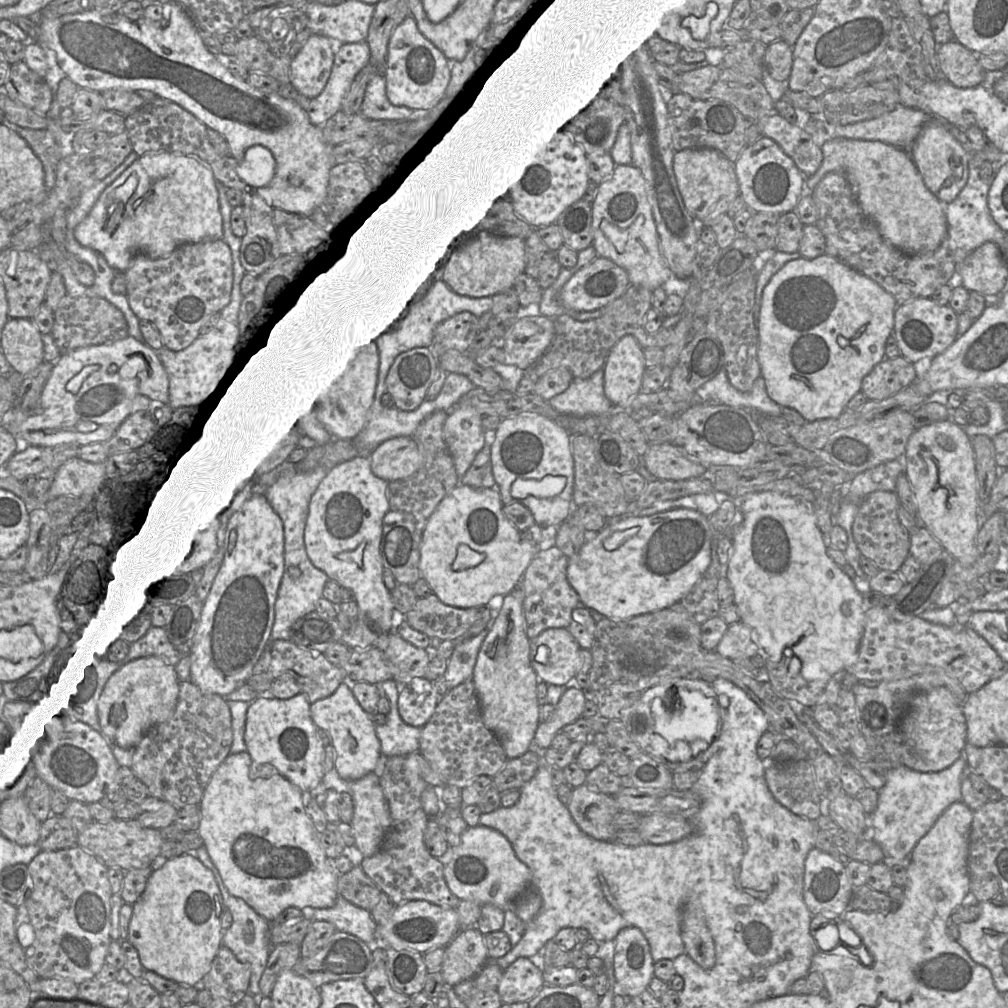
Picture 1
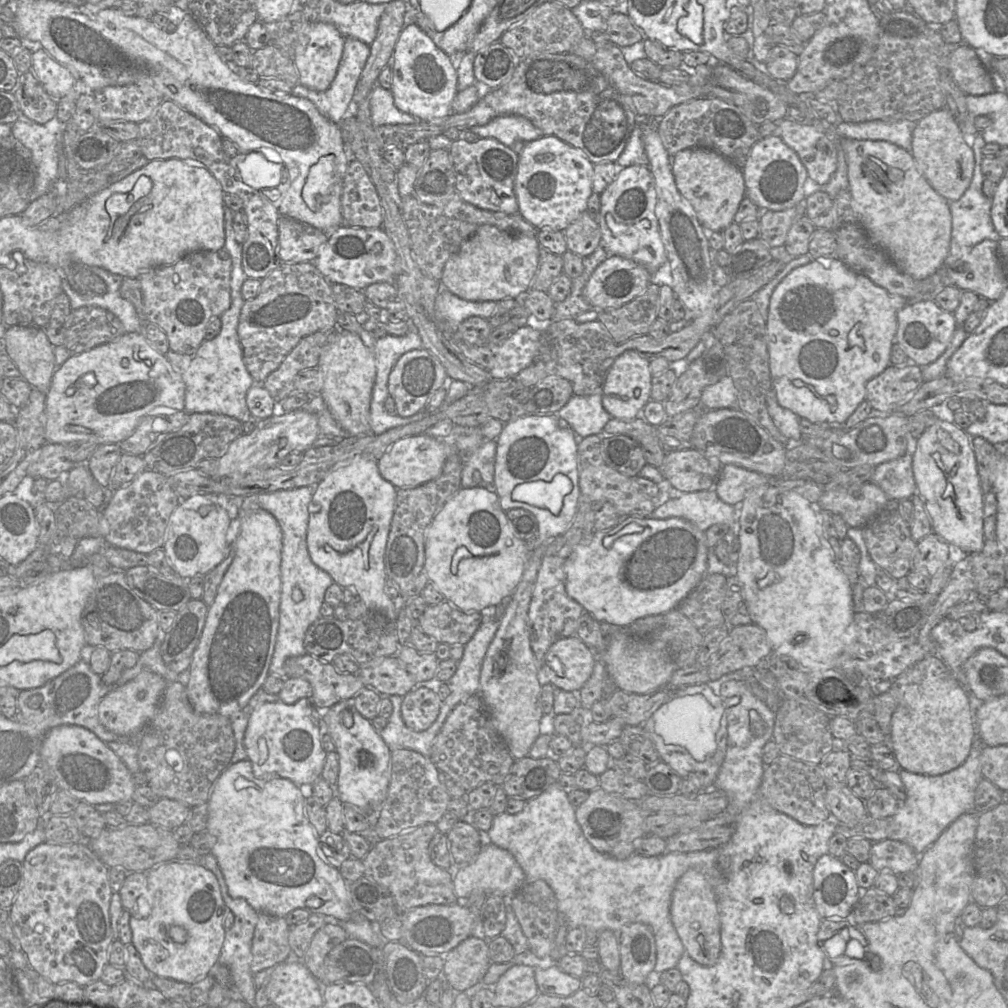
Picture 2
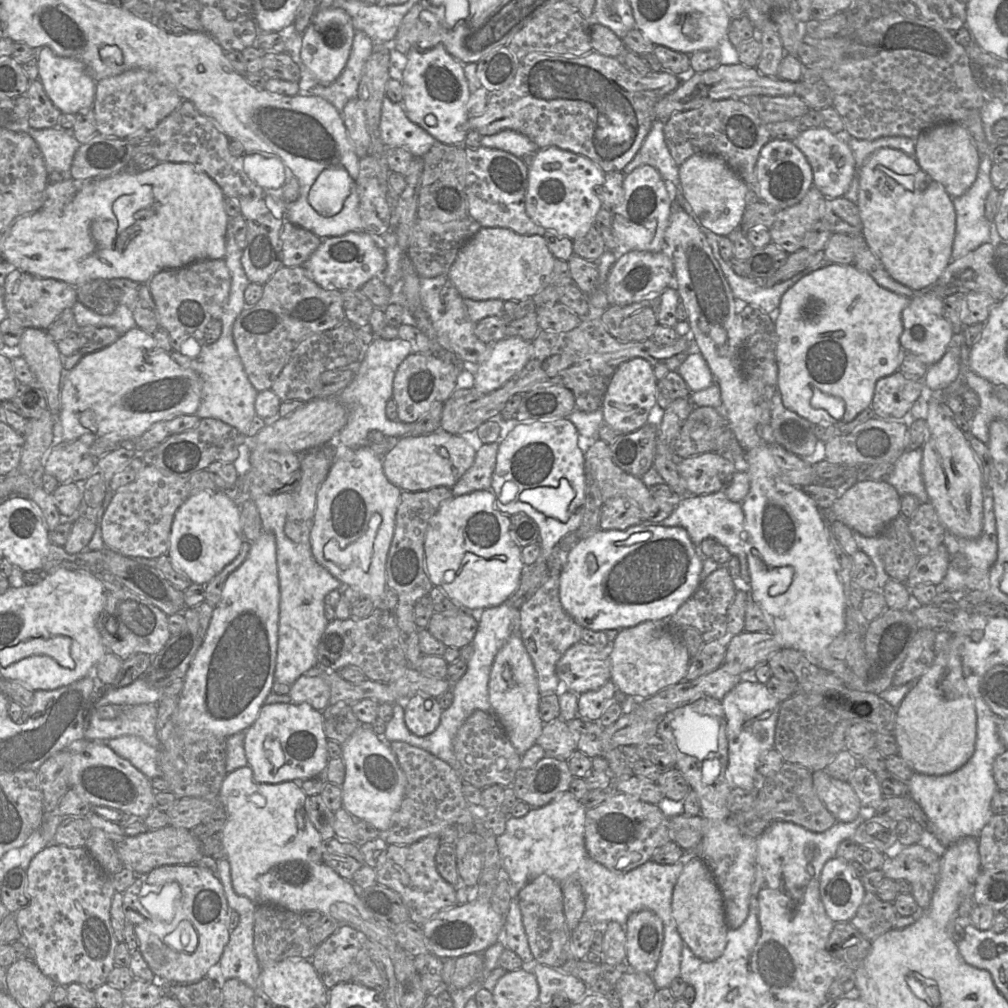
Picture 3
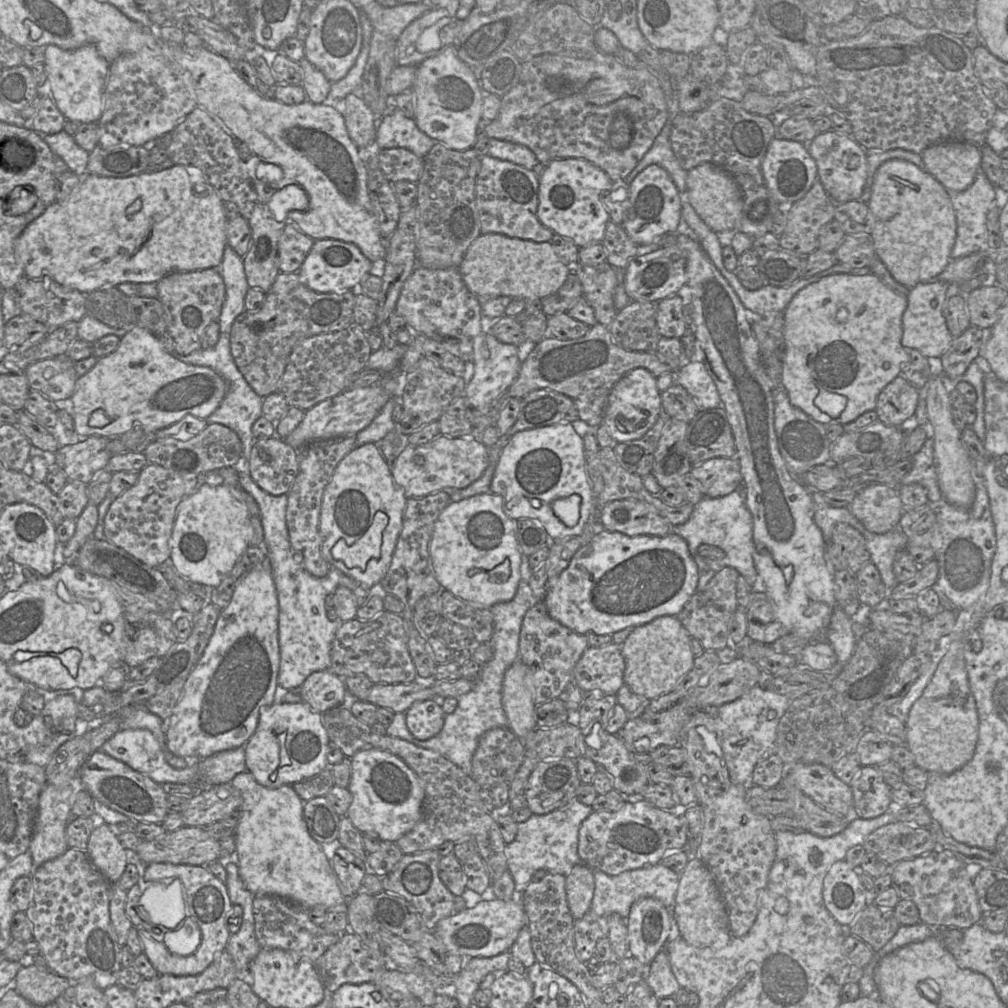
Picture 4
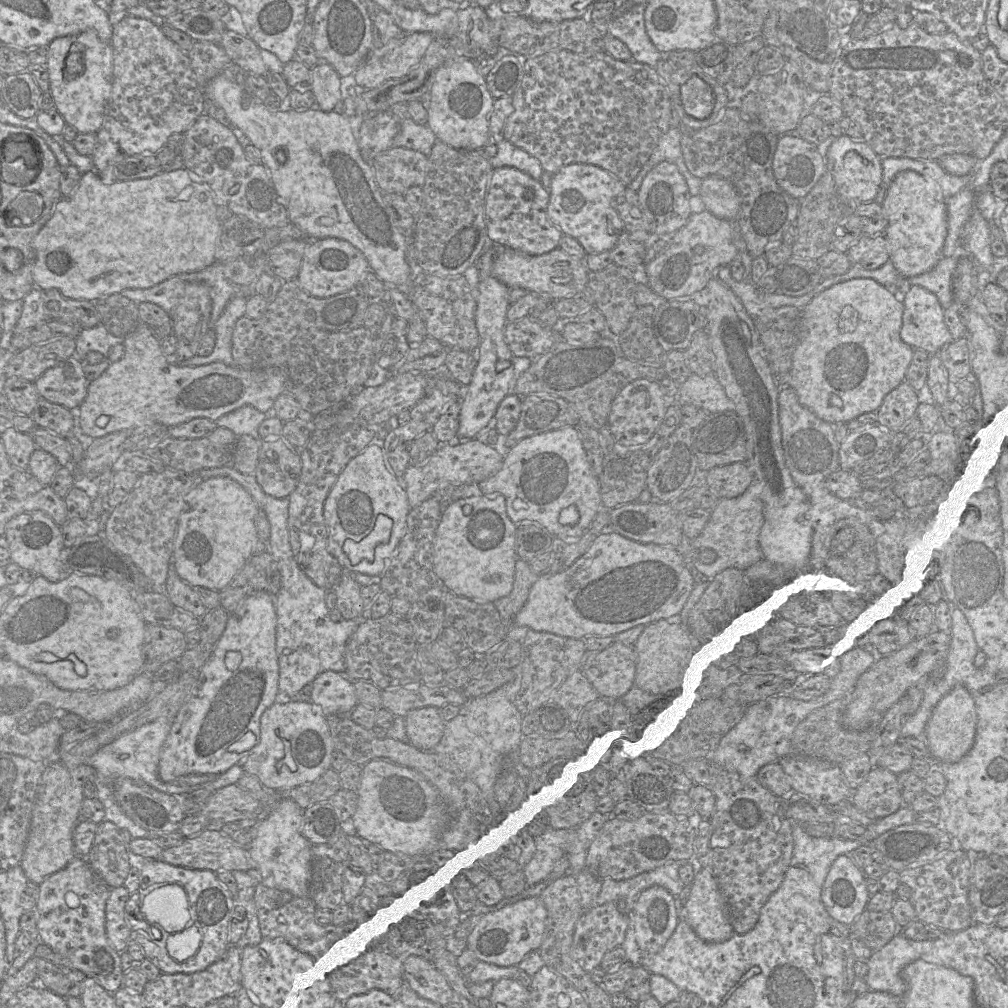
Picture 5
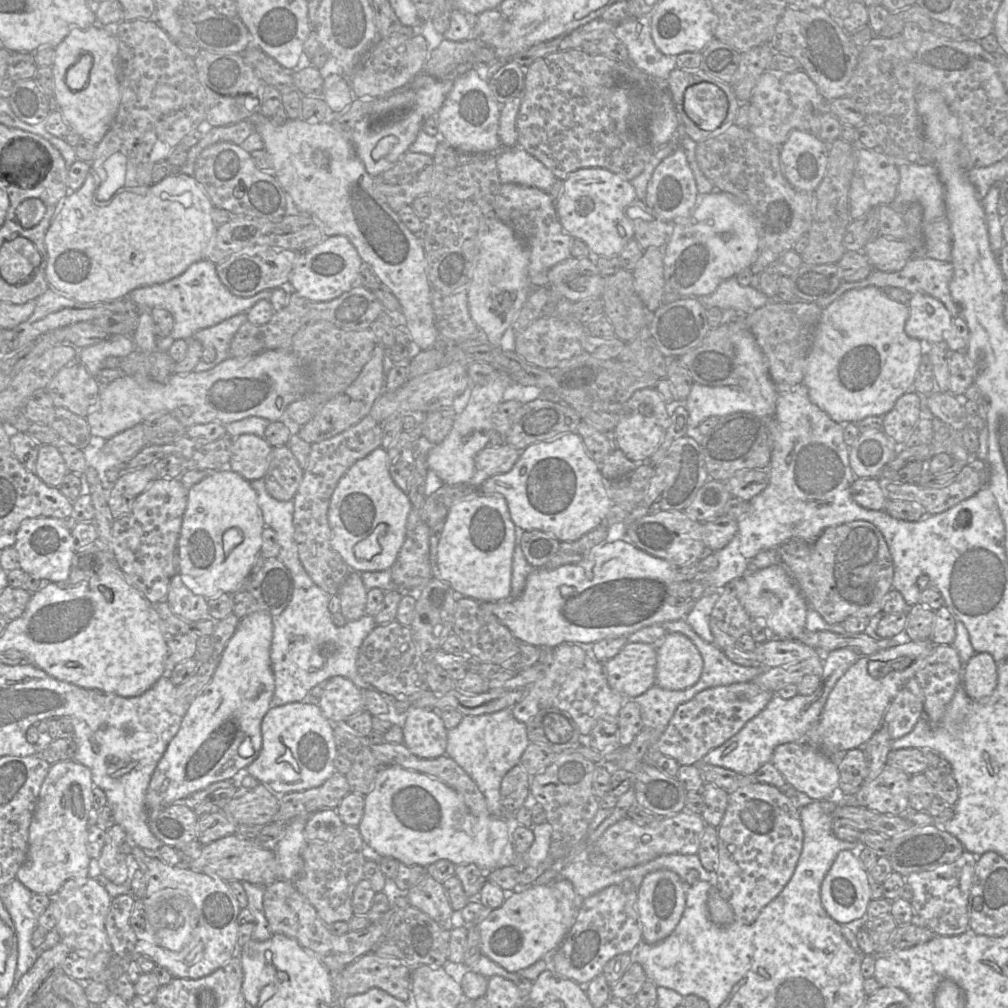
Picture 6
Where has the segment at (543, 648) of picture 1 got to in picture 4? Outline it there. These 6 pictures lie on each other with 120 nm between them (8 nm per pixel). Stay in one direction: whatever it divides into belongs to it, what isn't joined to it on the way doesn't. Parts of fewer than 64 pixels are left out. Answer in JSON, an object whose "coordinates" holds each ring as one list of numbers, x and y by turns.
{"coordinates":[[621,645,589,646,574,667,573,683,584,692,600,690,605,695,616,695,624,685,624,671]]}

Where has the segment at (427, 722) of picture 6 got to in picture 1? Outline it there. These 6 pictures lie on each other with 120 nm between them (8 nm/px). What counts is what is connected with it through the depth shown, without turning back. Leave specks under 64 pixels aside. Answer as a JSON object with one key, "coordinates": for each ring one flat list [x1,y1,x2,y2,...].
{"coordinates":[[423,677,414,678,400,686,399,715,406,724,422,728,433,715,439,699,433,682]]}

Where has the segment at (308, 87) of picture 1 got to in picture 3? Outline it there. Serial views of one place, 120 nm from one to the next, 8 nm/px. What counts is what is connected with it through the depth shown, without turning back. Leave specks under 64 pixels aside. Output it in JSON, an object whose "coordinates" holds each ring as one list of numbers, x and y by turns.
{"coordinates":[[327,8,314,15,302,34,300,58,320,85,331,84,348,60,355,29,350,16,341,8]]}

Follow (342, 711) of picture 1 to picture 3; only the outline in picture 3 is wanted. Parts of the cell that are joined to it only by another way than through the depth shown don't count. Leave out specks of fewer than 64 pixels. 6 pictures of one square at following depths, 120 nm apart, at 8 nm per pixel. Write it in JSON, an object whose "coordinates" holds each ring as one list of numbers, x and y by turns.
{"coordinates":[[361,725,341,745,345,763,345,780,341,786,343,807,355,818,385,831,393,814,401,805,406,787,406,776,389,744,371,727]]}

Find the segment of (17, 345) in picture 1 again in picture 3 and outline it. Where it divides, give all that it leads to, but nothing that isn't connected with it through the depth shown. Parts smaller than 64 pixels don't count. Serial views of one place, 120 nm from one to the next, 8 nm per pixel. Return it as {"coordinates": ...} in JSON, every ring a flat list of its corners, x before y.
{"coordinates":[[26,327,17,346,16,355,22,356,43,389,48,409,58,416,61,410,62,354,47,330]]}

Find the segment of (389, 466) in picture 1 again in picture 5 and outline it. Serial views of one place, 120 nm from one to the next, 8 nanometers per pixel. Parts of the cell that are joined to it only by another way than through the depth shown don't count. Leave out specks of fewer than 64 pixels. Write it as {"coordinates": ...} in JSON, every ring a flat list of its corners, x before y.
{"coordinates":[[470,439,448,444,440,444,437,450,421,466,408,465,401,482,405,488,408,504,414,508,424,502,439,489,448,484,480,483,496,474,502,467,504,457,493,447,483,444,477,439]]}

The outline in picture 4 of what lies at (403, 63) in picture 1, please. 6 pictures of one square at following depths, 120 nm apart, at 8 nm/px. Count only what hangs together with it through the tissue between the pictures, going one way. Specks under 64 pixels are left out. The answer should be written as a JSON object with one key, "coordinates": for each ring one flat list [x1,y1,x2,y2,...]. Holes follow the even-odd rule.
{"coordinates":[[446,48,440,54,426,58,417,66,411,92,414,96,414,121,423,133,450,149,463,151,473,147,483,124,483,89,471,68,456,56,452,48],[434,123,440,123,440,128,435,129]]}

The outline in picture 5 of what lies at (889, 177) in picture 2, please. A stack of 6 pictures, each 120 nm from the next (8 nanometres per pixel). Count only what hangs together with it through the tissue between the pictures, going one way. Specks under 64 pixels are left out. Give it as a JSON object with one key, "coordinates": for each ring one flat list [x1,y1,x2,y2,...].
{"coordinates":[[902,171,891,182,881,203,887,227,882,233,889,245,890,261,905,277,924,274,943,258,947,236,947,206,939,185,915,171]]}

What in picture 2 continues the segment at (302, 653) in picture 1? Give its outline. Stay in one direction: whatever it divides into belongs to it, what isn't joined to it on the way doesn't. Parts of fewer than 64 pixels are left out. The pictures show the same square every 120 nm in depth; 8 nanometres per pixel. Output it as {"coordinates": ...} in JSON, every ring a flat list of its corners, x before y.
{"coordinates":[[305,653,284,662,286,678,302,678,312,686,311,701,324,711,336,703,353,698,364,686,357,674,340,673,334,665]]}

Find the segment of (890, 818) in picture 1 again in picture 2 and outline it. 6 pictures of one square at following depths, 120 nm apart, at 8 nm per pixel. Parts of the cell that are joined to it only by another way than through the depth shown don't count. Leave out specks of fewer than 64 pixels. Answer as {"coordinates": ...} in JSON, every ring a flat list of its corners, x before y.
{"coordinates":[[975,737,964,763,941,775,921,775,904,769,897,772,905,786,906,799,899,803,896,813,892,816,893,832,891,840,904,842,912,847,917,854,922,854,960,815,975,813,975,790,983,778,980,764,983,746,980,737]]}

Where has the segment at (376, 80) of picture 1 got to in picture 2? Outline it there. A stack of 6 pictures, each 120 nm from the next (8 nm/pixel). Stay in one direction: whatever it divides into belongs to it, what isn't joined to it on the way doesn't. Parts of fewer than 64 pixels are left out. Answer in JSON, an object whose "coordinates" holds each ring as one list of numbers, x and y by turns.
{"coordinates":[[376,84,369,94,370,117,373,126,415,124,420,120,400,111,394,105,390,90]]}

